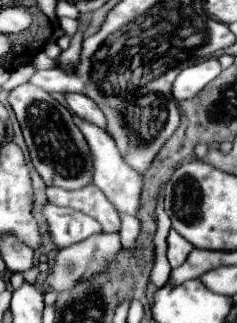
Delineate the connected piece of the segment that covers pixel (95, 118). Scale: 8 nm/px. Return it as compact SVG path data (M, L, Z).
M79 94L79 104L69 104L69 110L75 114L75 116L79 116L81 120L85 120L85 122L91 122L91 124L95 124L95 126L99 126L99 128L103 128L105 130L105 114L101 112L101 108L97 108L97 104L93 102L93 100L89 100L87 96L81 96Z

